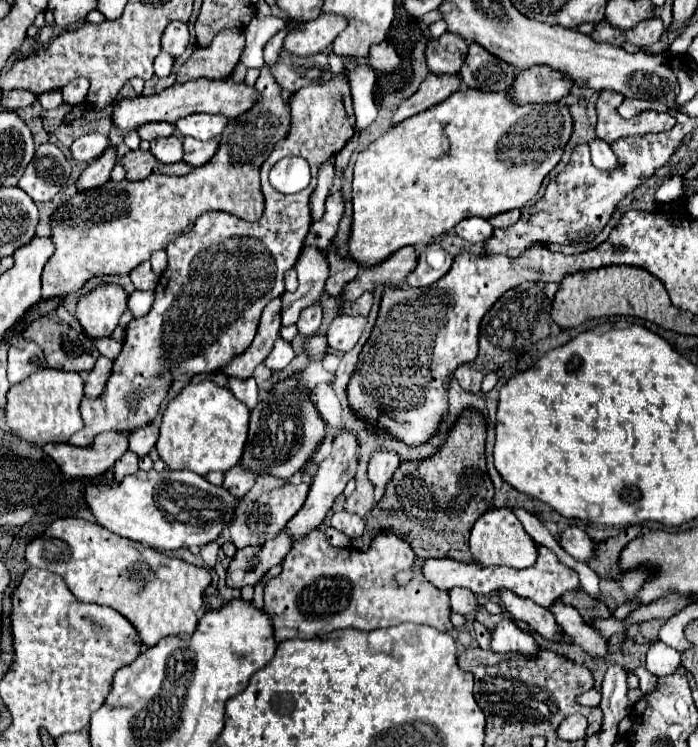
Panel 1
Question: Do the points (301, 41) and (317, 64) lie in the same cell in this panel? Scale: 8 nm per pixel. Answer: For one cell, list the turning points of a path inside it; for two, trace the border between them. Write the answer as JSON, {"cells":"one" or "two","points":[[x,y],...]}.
{"cells":"two","points":[[283,50],[289,51],[301,58],[307,58],[307,56],[316,55],[316,53],[321,52],[327,53]]}

